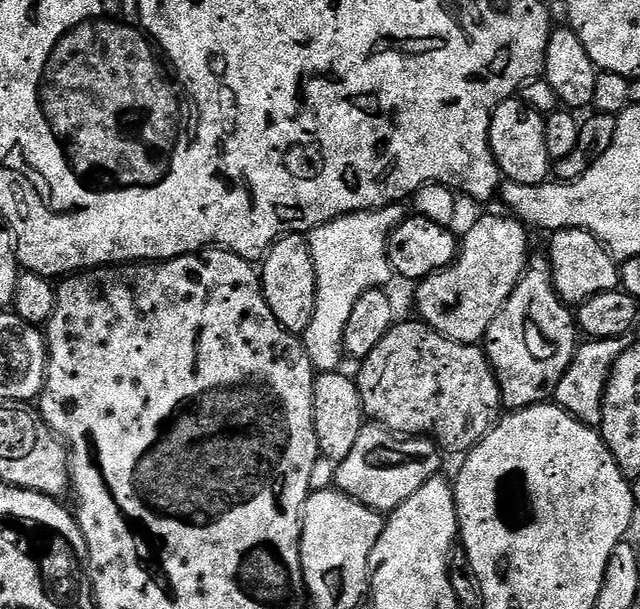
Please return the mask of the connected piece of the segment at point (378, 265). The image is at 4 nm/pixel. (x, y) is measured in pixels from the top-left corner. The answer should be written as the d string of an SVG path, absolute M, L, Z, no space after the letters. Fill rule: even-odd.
M399 203L368 212L351 212L319 224L307 233L310 254L316 271L316 308L309 328L302 333L304 349L310 354L310 362L317 373L334 372L346 360L344 331L346 322L358 298L371 288L384 288L388 279L393 279L392 264L388 261L388 239L390 234L405 219Z

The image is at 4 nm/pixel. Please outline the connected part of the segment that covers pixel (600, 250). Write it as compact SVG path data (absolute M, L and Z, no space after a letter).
M567 228L551 233L552 281L560 299L569 306L579 306L603 292L615 292L620 288L620 269L611 252L600 243L593 232Z

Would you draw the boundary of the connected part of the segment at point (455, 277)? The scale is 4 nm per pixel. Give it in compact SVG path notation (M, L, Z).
M511 214L504 216L484 216L476 220L458 244L456 259L448 268L434 272L425 280L419 281L416 288L416 308L420 311L419 319L428 327L440 332L446 339L459 344L479 345L483 341L490 322L506 306L506 298L514 294L518 282L528 270L530 251L528 252L529 229L517 217Z

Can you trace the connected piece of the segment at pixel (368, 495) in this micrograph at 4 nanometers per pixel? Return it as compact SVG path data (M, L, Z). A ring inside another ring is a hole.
M368 422L358 434L354 450L350 450L350 455L341 464L335 465L334 484L339 491L362 502L362 506L387 514L402 506L406 498L418 494L426 482L441 475L440 456L440 445L427 436L401 436L383 424Z

